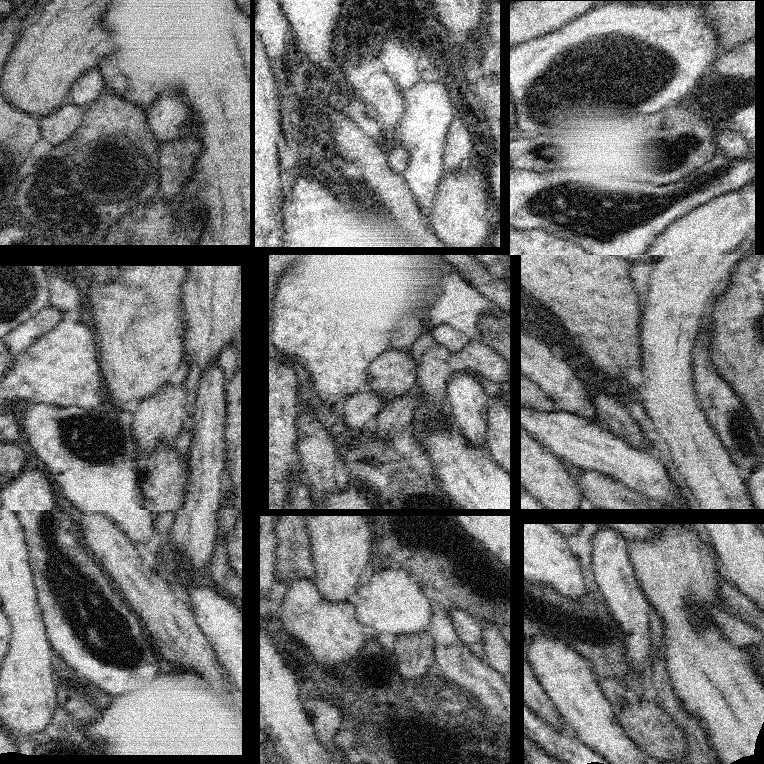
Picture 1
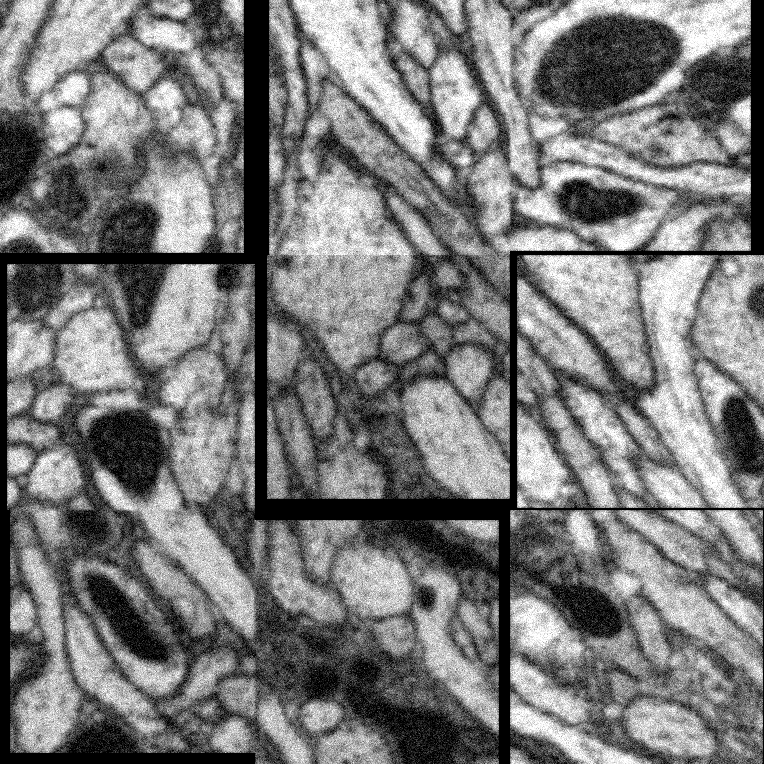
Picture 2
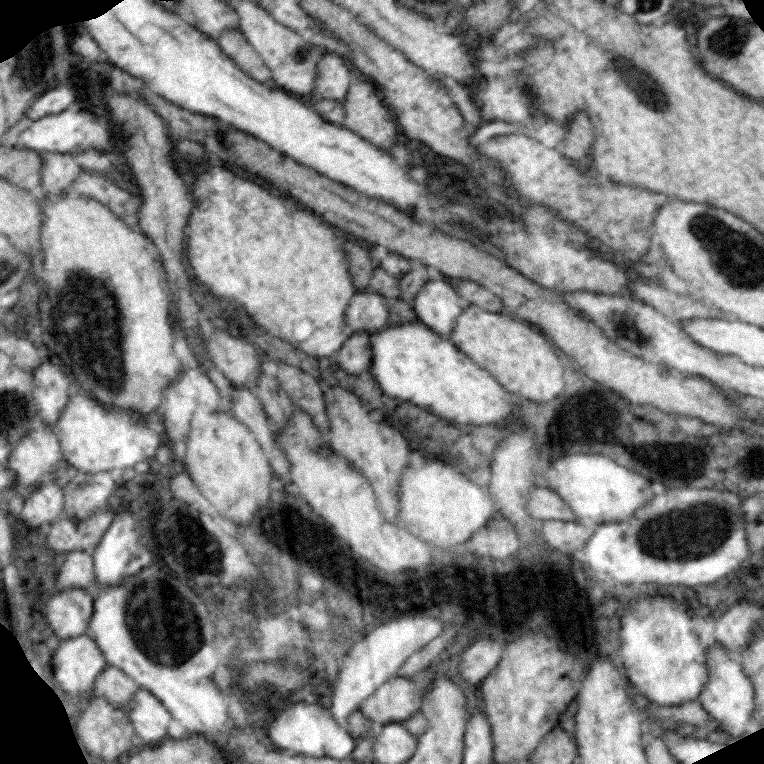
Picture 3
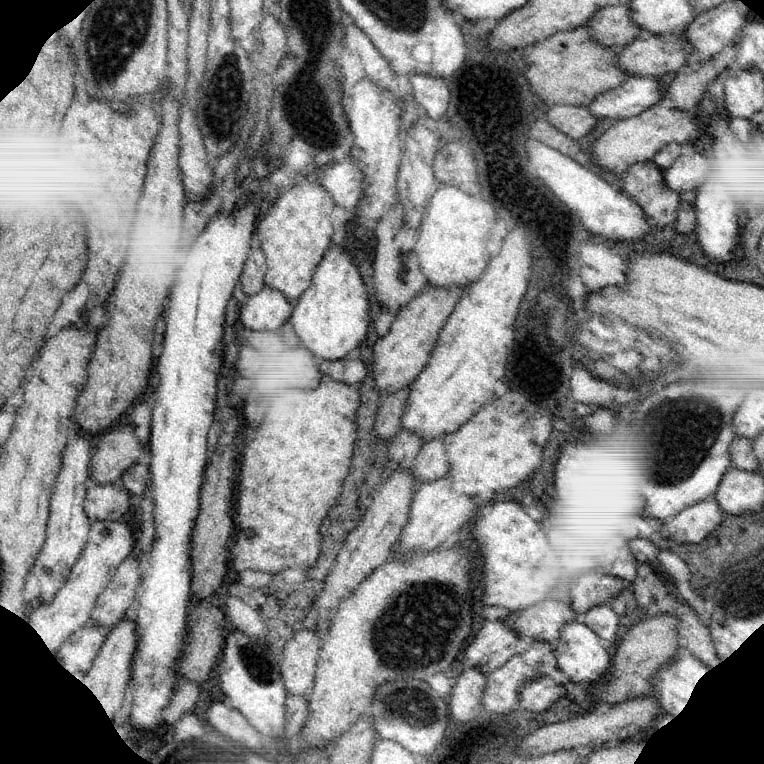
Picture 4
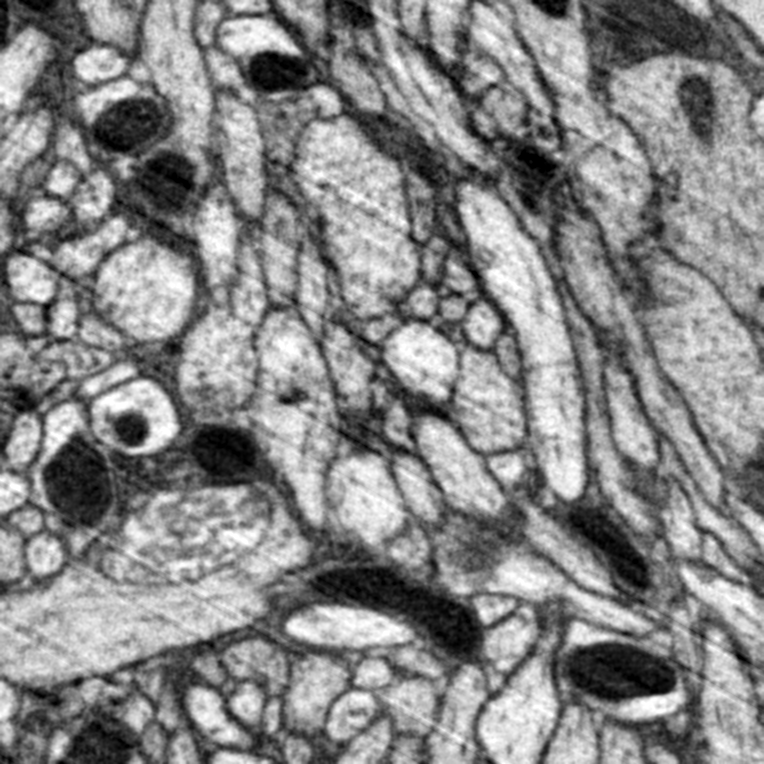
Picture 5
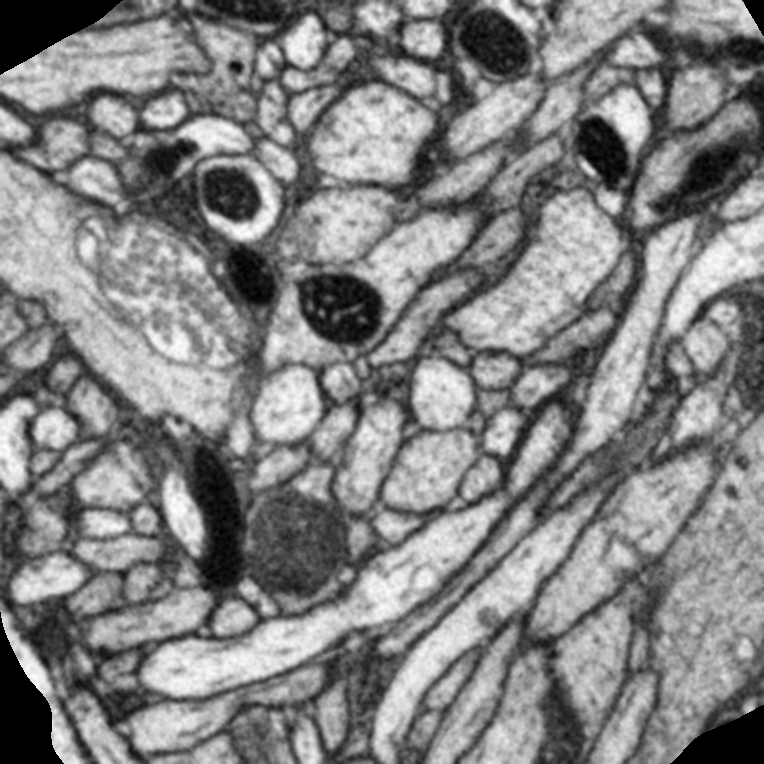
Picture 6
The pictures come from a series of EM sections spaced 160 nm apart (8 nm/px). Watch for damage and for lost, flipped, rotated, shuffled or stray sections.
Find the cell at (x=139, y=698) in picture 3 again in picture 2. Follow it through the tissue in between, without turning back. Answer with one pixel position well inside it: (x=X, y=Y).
(x=22, y=615)

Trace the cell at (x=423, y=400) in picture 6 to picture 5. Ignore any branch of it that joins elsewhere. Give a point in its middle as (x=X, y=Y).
(x=426, y=362)

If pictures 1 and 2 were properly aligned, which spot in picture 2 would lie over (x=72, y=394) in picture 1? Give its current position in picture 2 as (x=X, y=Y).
(x=93, y=391)

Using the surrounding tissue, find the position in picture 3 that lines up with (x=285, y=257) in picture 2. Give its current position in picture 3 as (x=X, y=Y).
(x=224, y=307)

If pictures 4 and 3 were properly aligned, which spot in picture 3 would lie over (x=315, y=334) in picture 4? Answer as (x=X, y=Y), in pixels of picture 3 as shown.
(x=395, y=321)

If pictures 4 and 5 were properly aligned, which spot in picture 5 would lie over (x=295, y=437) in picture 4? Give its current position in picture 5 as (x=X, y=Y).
(x=370, y=265)

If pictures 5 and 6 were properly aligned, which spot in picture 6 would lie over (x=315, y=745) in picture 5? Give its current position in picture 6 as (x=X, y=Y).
(x=35, y=509)

